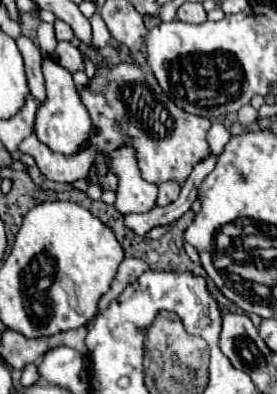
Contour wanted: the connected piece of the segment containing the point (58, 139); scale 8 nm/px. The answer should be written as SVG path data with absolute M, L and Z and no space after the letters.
M43 58L43 76L45 76L47 98L39 104L39 110L35 116L35 134L53 152L71 156L87 140L87 134L91 130L91 118L79 100L79 92L73 84L69 70L65 70L53 58Z

